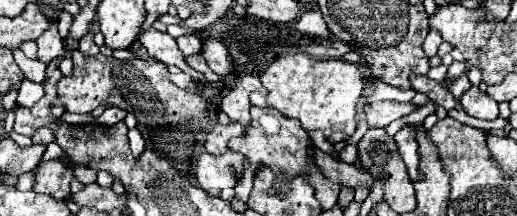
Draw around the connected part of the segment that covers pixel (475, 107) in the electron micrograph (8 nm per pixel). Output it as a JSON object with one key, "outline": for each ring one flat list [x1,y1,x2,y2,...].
{"outline":[[470,87,460,97,460,105,470,117,478,117,478,119,496,119,498,117,498,103,490,101,490,97,486,97,486,93,482,93,478,87]]}

